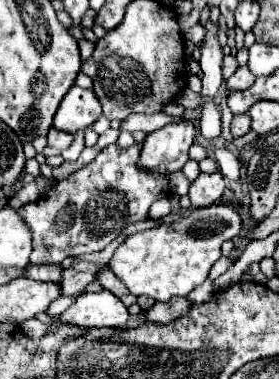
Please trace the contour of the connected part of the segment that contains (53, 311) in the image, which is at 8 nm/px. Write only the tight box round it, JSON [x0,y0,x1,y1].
[46,296,76,318]

